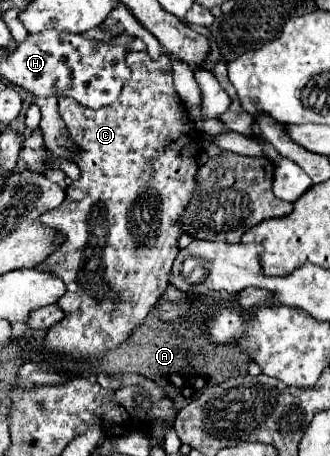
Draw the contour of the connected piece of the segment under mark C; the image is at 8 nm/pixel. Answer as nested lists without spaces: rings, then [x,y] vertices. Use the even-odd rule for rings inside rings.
[[[142,51],[128,53],[126,65],[132,69],[132,77],[124,83],[116,103],[92,111],[80,107],[74,99],[60,97],[58,101],[70,139],[80,147],[80,151],[74,153],[74,161],[82,175],[66,189],[64,203],[40,217],[44,225],[62,231],[66,243],[36,269],[60,277],[66,285],[66,295],[58,305],[64,307],[68,315],[56,327],[48,329],[44,347],[74,357],[92,357],[116,349],[160,301],[160,295],[170,285],[170,267],[178,255],[176,239],[182,235],[178,225],[180,215],[196,189],[194,177],[198,165],[194,157],[198,155],[196,147],[202,135],[188,119],[186,107],[174,89],[170,59],[160,55],[158,61],[152,61],[150,55]]]

